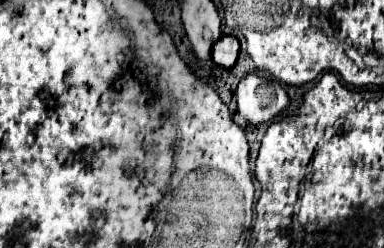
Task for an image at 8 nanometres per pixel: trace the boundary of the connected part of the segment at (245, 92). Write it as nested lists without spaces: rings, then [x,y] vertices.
[[[257,74],[245,76],[235,96],[239,114],[251,124],[263,124],[277,118],[291,102],[277,80],[265,80]]]

